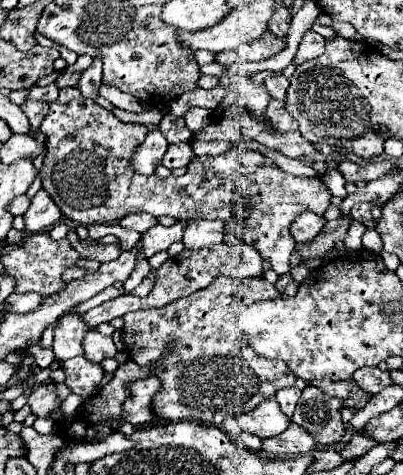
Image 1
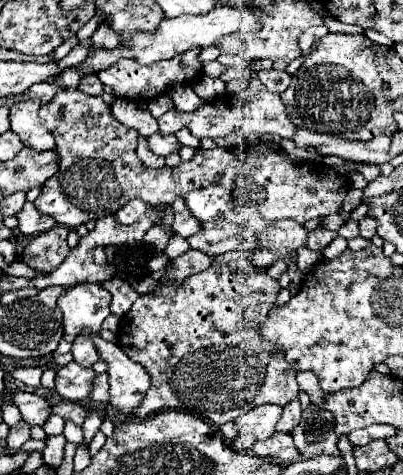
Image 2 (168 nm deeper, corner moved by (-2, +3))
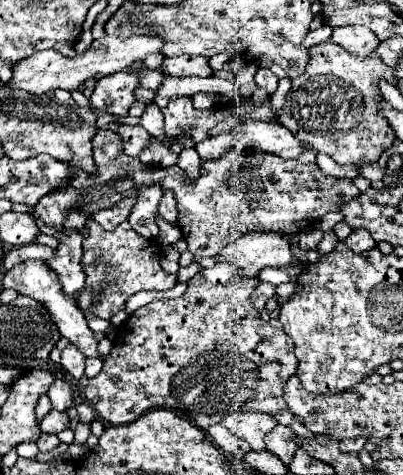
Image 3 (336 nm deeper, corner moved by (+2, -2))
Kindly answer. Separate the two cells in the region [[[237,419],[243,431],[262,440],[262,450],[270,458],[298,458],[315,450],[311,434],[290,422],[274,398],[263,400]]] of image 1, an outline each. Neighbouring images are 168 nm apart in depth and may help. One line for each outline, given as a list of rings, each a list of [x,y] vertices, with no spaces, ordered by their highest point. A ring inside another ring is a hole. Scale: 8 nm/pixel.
[[[274,398],[263,400],[255,410],[243,413],[237,419],[243,431],[257,435],[261,440],[279,435],[290,422]]]
[[[289,422],[279,435],[262,440],[262,450],[269,453],[270,458],[298,458],[313,453],[315,442],[303,427]]]

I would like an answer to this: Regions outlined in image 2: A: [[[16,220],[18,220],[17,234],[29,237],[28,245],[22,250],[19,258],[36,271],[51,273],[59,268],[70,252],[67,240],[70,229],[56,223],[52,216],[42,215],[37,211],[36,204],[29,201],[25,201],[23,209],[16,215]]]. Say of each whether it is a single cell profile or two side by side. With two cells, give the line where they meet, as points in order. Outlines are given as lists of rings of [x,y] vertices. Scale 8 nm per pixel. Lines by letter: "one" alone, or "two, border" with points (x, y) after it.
A: two, border (56, 224), (42, 232), (29, 238)

